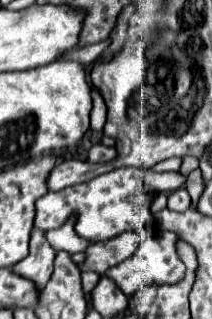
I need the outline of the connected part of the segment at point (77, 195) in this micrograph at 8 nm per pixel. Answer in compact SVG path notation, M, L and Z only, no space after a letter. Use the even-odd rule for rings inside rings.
M121 167L121 169L113 169L105 175L93 177L91 181L71 185L61 191L49 191L37 199L35 227L37 229L57 229L67 221L69 213L77 211L79 219L75 223L75 233L91 243L113 239L113 237L121 235L123 231L143 231L145 216L149 217L149 207L153 201L154 193L146 185L143 185L141 177L143 177L143 169ZM129 179L133 179L135 185L129 187L127 185Z

